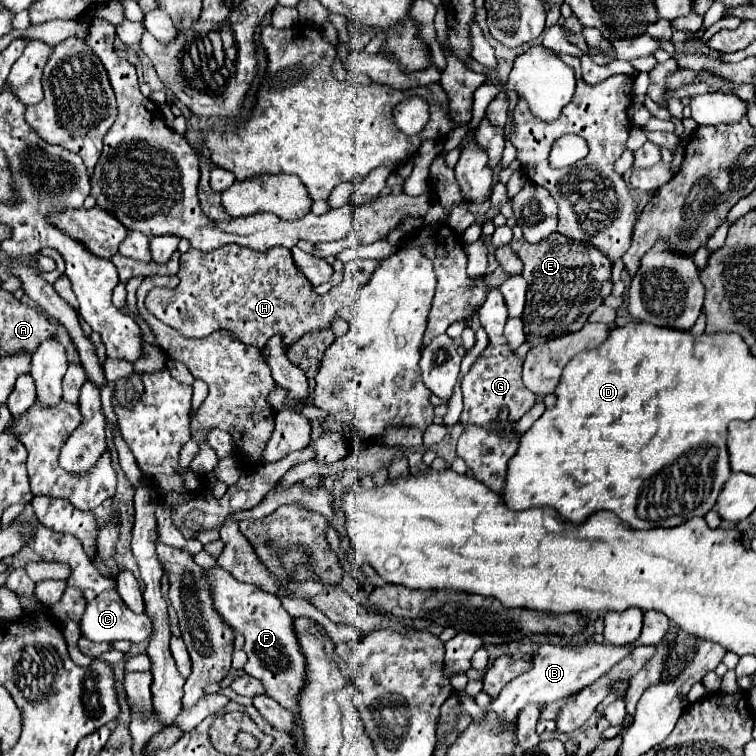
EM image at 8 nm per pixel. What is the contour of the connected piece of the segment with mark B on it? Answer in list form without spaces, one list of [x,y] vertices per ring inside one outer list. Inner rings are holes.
[[[606,642],[602,644],[586,644],[586,646],[552,646],[552,644],[544,644],[540,646],[538,654],[532,660],[532,670],[514,678],[510,684],[506,684],[502,688],[502,692],[492,700],[492,704],[488,706],[500,720],[502,728],[514,726],[518,722],[520,712],[524,710],[526,704],[536,704],[538,708],[544,708],[556,700],[562,700],[566,696],[578,694],[582,688],[590,686],[592,682],[596,682],[604,672],[608,672],[616,662],[620,662],[622,658],[626,658],[630,654],[634,646],[626,646],[626,648],[614,648]]]

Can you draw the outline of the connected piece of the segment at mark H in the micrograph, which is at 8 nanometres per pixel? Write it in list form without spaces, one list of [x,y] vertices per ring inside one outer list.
[[[232,244],[208,253],[190,248],[180,256],[178,288],[154,288],[146,298],[146,308],[158,320],[188,338],[204,338],[214,330],[226,330],[242,344],[264,350],[268,340],[280,334],[282,346],[290,348],[304,334],[330,328],[338,310],[356,300],[360,288],[370,280],[376,264],[378,262],[374,260],[348,262],[342,282],[326,296],[318,296],[314,288],[298,276],[290,250],[283,246],[274,246],[264,252]]]

